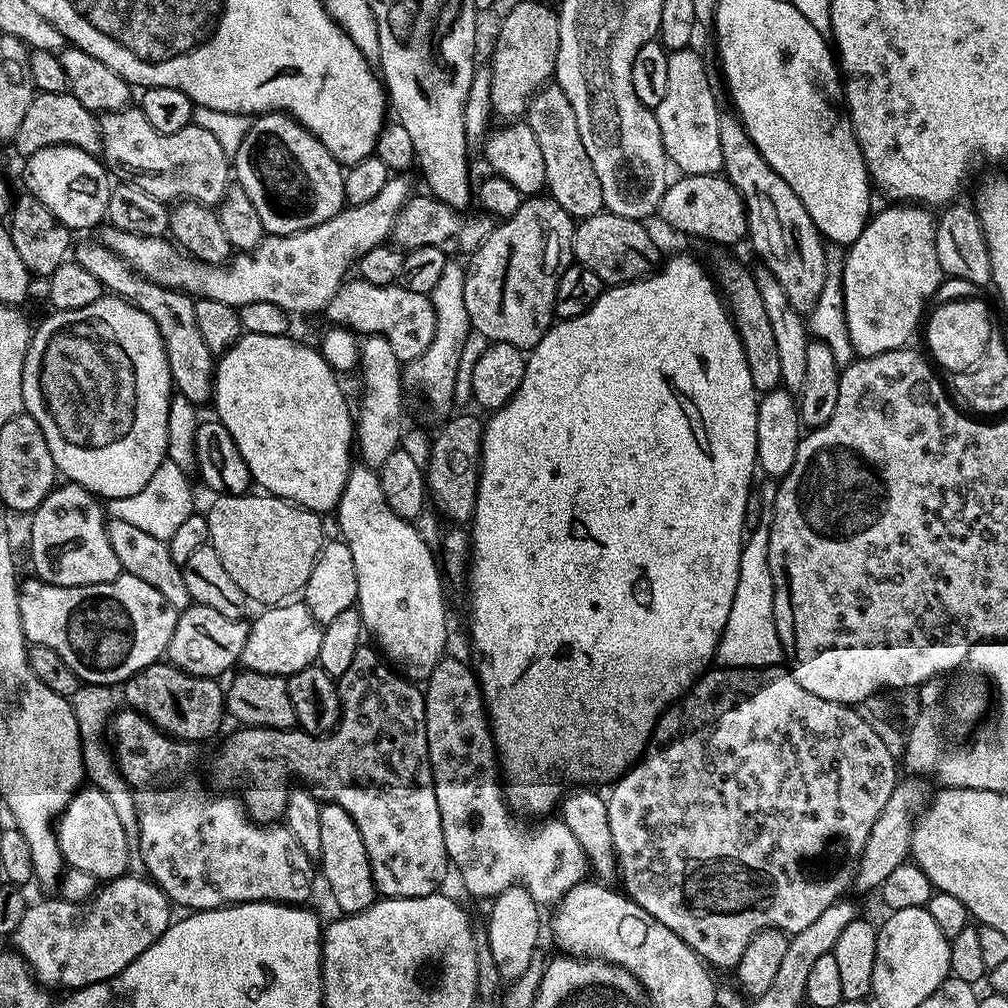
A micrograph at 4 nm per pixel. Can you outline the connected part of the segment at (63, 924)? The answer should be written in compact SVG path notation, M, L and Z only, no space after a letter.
M112 882L105 883L103 887L97 891L95 896L91 896L89 900L83 900L81 904L74 902L66 902L59 898L53 900L40 900L29 903L26 914L22 916L22 922L18 922L18 930L14 930L10 937L11 947L14 949L16 955L21 956L28 963L28 969L31 970L32 975L36 977L38 983L43 984L49 990L55 988L68 988L64 990L75 990L77 988L85 988L91 984L97 984L103 980L108 980L112 976L117 976L122 970L126 970L126 966L130 966L130 962L134 962L134 958L138 958L143 952L150 947L156 939L166 931L169 921L165 920L148 920L148 900L144 896L116 896L117 885Z

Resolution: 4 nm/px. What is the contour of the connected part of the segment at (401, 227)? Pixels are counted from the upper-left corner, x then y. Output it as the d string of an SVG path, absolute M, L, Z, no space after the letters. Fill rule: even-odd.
M413 194L408 197L392 227L391 243L405 252L418 250L418 246L438 246L438 250L450 258L464 258L476 252L478 246L482 246L484 239L492 233L494 220L487 212L451 208L431 194L423 195Z

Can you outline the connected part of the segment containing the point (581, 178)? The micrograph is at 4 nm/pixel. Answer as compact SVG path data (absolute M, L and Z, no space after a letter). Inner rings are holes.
M549 82L539 92L535 92L528 101L526 123L534 138L538 138L538 147L542 150L542 163L546 165L544 183L547 195L574 218L605 211L602 186L598 182L598 174L594 174L590 154L586 154L582 134L578 134L578 118L574 118L574 106L570 106L570 98L562 94L559 84Z

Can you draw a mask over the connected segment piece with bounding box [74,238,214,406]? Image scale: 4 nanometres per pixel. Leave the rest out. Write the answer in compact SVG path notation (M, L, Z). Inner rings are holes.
M99 239L84 240L75 245L74 259L83 266L111 295L121 296L129 300L142 314L150 314L154 326L158 326L158 334L162 334L162 342L166 350L166 358L170 366L170 374L175 391L181 396L190 398L197 406L206 405L212 399L212 381L214 379L214 355L198 330L195 314L196 300L185 292L175 292L166 286L158 286L139 276L125 260L118 258L114 250L110 250Z

